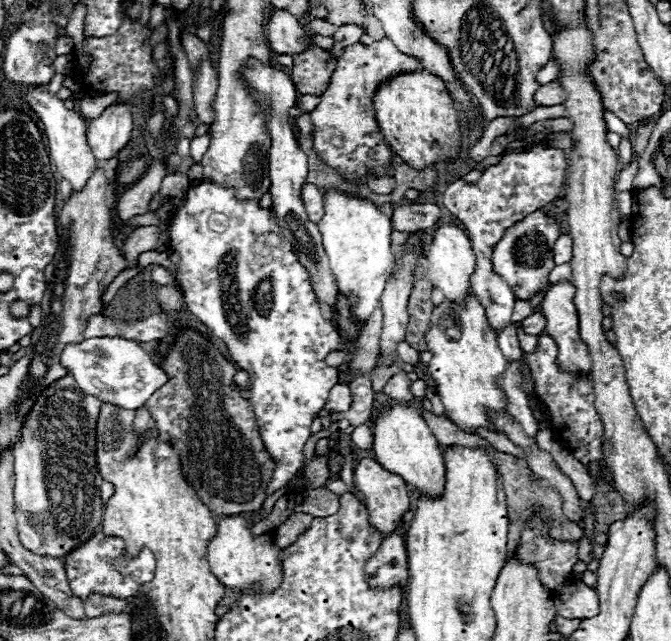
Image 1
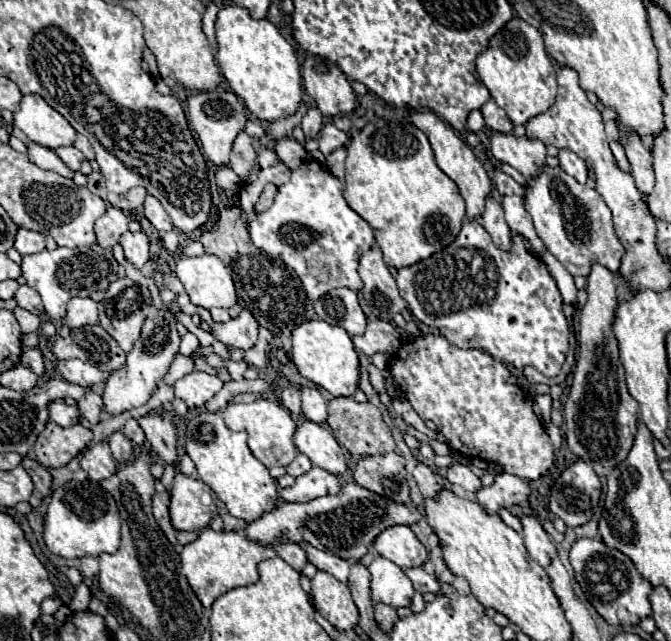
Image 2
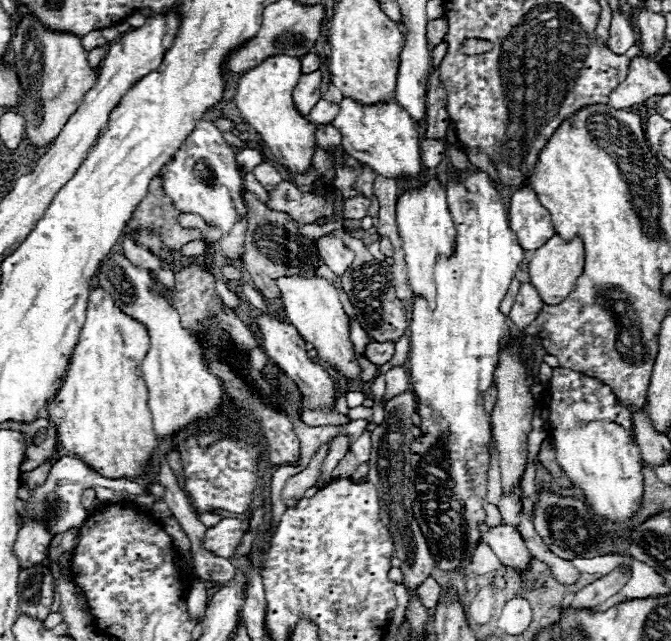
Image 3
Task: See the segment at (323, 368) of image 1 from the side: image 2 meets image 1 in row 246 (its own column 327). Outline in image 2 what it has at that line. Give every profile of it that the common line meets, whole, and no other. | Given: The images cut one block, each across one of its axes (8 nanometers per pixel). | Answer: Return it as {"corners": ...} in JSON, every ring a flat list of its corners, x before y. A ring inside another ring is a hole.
{"corners":[[302,162,302,166,292,172,290,180,278,188,274,204,248,222,254,246,264,250,270,258,284,260,302,280,310,300,318,300,340,286,350,290,362,288,358,260,372,248,374,232,368,222,346,204,342,188,344,184,320,162]]}

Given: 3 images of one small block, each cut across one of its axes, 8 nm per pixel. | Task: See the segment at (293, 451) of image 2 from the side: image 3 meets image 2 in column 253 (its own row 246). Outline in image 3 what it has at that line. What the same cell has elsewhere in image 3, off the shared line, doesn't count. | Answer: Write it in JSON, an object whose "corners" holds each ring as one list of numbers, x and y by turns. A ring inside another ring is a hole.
{"corners":[[426,180,422,186,410,186,400,194,400,200,396,202,396,222,398,232,402,236,402,248,406,254,406,268,408,278,414,294,426,296,430,302,430,308,434,308,434,264,438,254,450,256,454,252,454,238,456,228,448,210,446,202,446,190,440,184,440,180]]}

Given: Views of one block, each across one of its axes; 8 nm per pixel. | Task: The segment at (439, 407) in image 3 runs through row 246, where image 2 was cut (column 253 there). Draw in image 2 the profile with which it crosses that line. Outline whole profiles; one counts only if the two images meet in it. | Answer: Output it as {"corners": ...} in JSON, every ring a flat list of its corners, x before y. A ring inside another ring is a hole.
{"corners":[[202,412,188,422,186,428,186,452,196,464,198,476,208,484,216,496,226,504,228,512,246,522,258,520,264,512,272,512,278,504,276,480,268,468,250,452,246,432,232,432,218,412]]}

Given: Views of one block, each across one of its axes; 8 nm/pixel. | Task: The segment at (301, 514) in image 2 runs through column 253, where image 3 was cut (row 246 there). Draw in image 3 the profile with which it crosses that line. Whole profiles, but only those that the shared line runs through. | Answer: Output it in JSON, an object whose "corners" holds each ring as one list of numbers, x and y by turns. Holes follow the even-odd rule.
{"corners":[[528,186,516,188,510,196,508,220,510,228,516,232,518,244,524,250,536,250,554,236,548,210,540,204,536,192]]}

